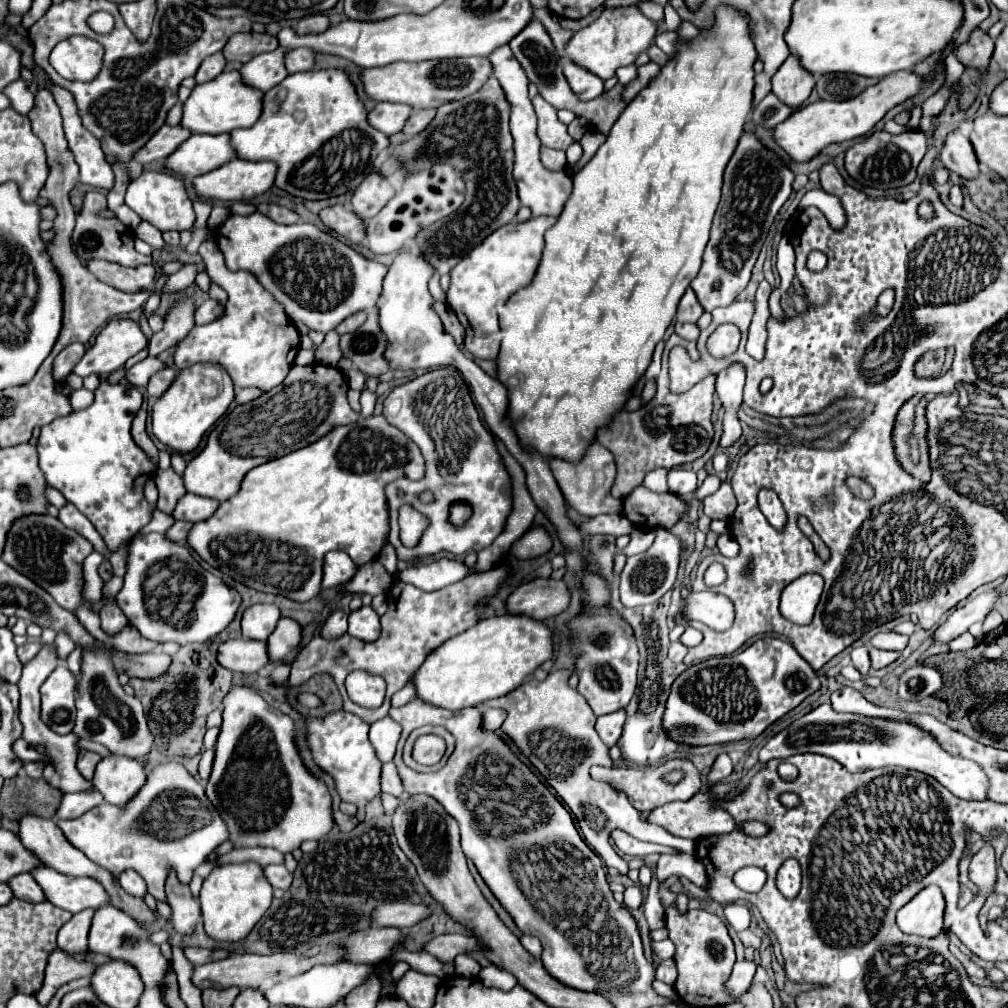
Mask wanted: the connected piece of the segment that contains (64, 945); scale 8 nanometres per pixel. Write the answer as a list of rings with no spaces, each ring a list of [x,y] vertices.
[[[85,909],[77,915],[73,915],[61,929],[59,929],[59,937],[57,943],[63,951],[67,953],[77,953],[77,951],[87,951],[87,933],[91,927],[91,917],[93,917],[93,909]]]

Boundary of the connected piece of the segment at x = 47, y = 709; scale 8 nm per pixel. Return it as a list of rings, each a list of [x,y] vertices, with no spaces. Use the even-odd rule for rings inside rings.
[[[57,665],[41,685],[41,719],[59,735],[73,731],[75,687],[77,677],[65,665]]]

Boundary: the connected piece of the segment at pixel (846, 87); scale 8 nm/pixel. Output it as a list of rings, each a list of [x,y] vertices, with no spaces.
[[[827,73],[817,77],[817,93],[821,99],[827,101],[849,101],[861,95],[869,85],[879,83],[877,79],[861,77],[861,75],[849,75],[849,73]]]

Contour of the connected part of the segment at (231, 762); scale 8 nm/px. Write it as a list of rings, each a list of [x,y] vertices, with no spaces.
[[[233,687],[225,699],[225,719],[215,747],[213,773],[207,783],[207,797],[217,807],[229,827],[229,841],[235,847],[273,847],[291,853],[307,839],[321,839],[333,827],[331,795],[325,783],[317,781],[299,759],[293,745],[293,721],[269,707],[269,703],[251,687]]]

